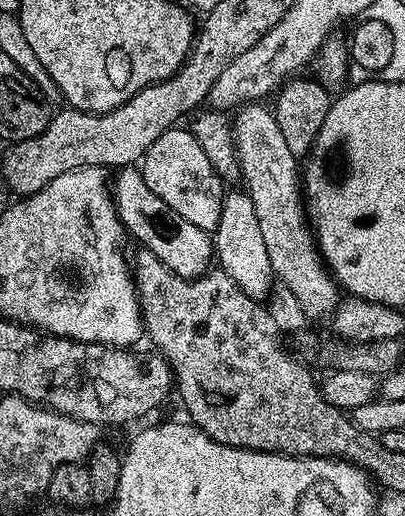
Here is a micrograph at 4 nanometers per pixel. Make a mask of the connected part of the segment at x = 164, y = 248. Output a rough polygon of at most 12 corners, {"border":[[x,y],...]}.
{"border":[[117,169],[123,229],[185,280],[215,259],[211,233],[184,222],[144,182]]}

